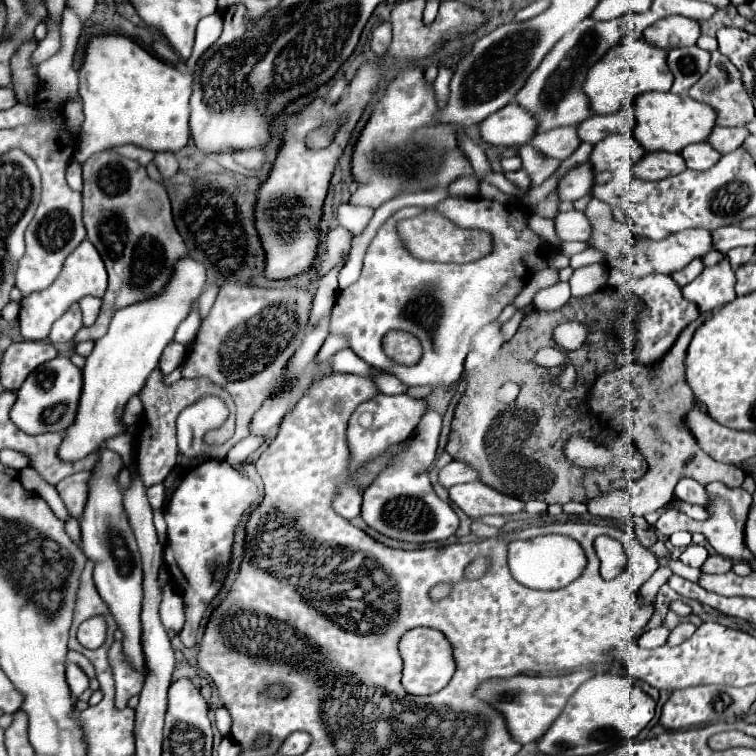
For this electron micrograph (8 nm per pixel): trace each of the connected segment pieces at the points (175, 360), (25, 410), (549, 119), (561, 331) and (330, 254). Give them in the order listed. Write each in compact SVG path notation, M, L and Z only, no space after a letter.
M169 343L159 359L159 369L163 375L169 375L181 361L183 361L183 355L185 355L185 347L179 345L179 343Z
M57 355L55 359L39 365L17 391L17 401L11 409L13 423L29 433L39 435L45 431L63 431L75 421L75 409L79 407L79 393L83 387L81 369L71 363L69 357Z
M623 15L615 21L595 21L591 17L583 19L581 23L577 23L577 27L567 33L563 39L559 39L559 43L551 49L551 53L547 53L547 57L543 59L543 65L539 65L539 69L535 69L535 73L527 79L527 83L523 85L523 89L517 93L515 101L531 111L533 117L537 117L539 125L537 125L537 133L555 129L555 127L567 127L567 125L577 125L581 121L585 121L587 117L591 117L591 109L589 109L589 101L587 97L581 93L581 85L585 81L585 71L595 65L609 49L609 45L613 45L615 37L619 39L623 21L629 21L631 15Z
M567 322L555 327L553 341L566 351L573 351L581 347L588 335L588 328L579 322Z
M337 227L325 235L325 253L319 257L319 261L315 265L315 279L321 279L339 261L341 253L345 253L345 251L349 253L351 239L353 239L353 235L343 227Z

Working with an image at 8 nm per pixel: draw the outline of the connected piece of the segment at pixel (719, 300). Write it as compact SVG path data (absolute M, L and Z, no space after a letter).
M727 257L713 265L705 267L699 277L681 289L687 301L699 305L699 313L711 313L735 299L735 275Z

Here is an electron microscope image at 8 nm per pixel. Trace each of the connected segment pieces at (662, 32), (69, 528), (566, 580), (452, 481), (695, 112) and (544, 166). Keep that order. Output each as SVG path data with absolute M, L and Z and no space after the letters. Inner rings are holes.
M667 17L663 21L653 23L643 31L643 39L659 49L671 51L675 47L689 47L695 45L699 39L699 23L687 17Z
M69 517L69 519L65 521L65 533L67 533L77 545L81 545L81 529L79 529L79 521L77 521L75 517Z
M543 535L543 537L535 537L535 539L527 539L527 541L511 539L511 541L507 541L507 547L509 547L511 575L521 585L531 587L531 589L549 591L549 589L567 587L587 567L587 557L583 553L583 547L567 535Z
M451 461L449 465L445 465L441 471L439 471L439 477L437 477L437 481L445 487L445 489L449 489L449 487L453 487L453 485L457 485L457 483L469 483L469 481L475 481L475 479L479 479L477 477L477 473L475 473L475 469L471 469L467 463L463 463L463 461Z
M643 93L633 103L633 113L637 117L635 139L645 151L673 151L679 153L683 147L691 143L701 143L709 137L715 127L715 111L699 101L693 101L687 95L673 93Z
M523 145L519 149L519 157L523 161L523 167L521 169L527 171L527 175L531 177L531 185L541 185L559 167L559 161L557 159L551 159L551 157L541 155L531 145Z

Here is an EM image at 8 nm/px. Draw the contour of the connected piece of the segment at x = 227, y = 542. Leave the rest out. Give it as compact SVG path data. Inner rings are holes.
M197 459L195 463L199 465L191 467L183 475L183 479L181 471L165 479L169 503L165 507L167 545L163 551L163 561L167 563L173 583L183 591L185 625L179 635L187 647L197 646L199 621L211 599L221 589L221 583L227 573L227 563L231 557L233 531L239 523L239 517L257 501L257 485L251 479L243 477L239 471L235 471L227 461L211 459L201 463L201 459Z

